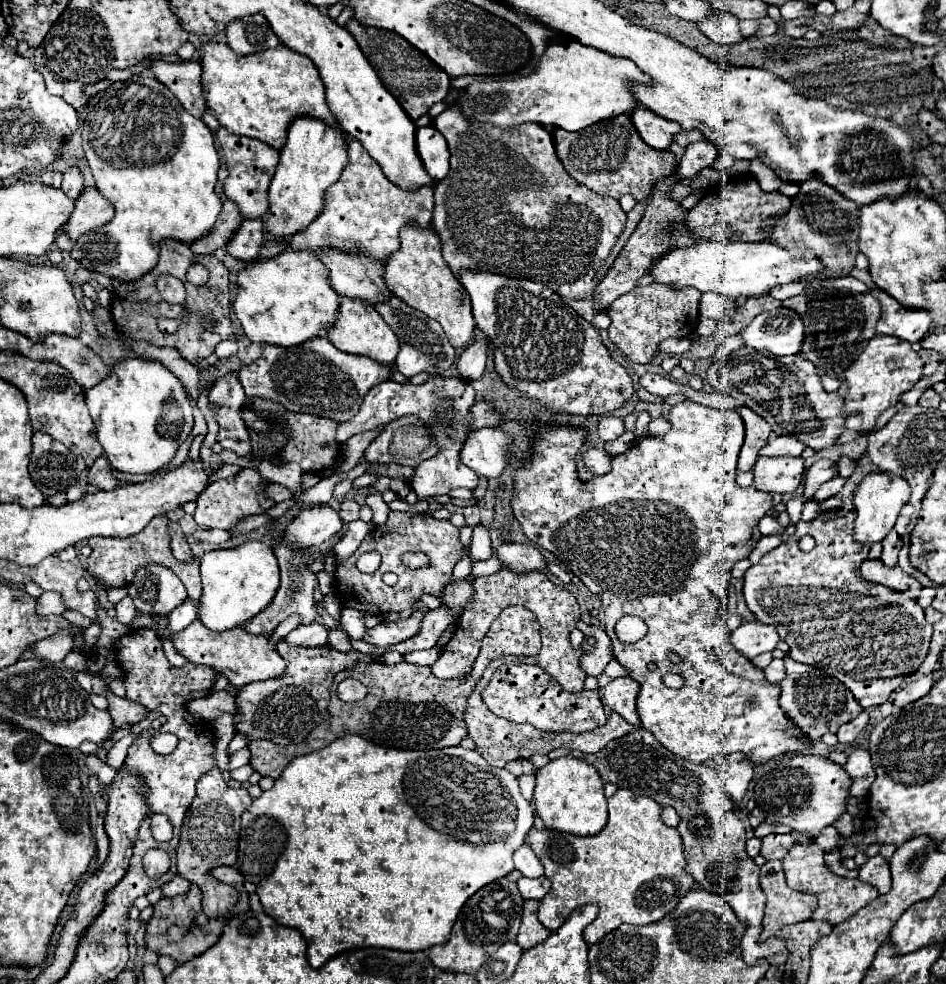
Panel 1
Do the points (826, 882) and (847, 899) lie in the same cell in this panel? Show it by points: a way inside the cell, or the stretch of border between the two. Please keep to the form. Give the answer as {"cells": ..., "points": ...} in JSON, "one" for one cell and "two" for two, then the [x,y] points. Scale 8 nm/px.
{"cells":"one","points":[[841,882]]}

